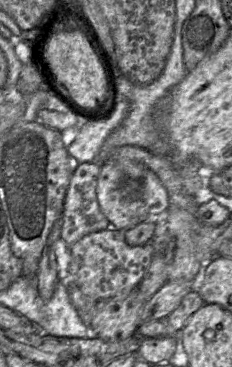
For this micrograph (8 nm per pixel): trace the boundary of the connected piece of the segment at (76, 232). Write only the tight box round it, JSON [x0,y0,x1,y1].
[61,162,110,247]

